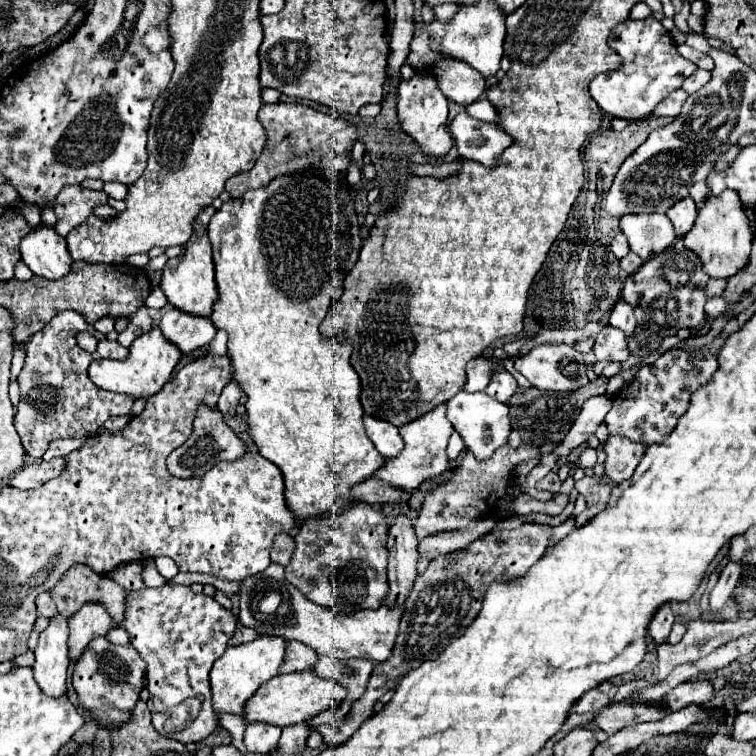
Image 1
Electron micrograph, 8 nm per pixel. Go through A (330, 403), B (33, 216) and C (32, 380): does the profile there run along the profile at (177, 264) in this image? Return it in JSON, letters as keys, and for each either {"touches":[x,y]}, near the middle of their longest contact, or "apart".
{"A":{"touches":[212,262]},"B":"apart","C":"apart"}

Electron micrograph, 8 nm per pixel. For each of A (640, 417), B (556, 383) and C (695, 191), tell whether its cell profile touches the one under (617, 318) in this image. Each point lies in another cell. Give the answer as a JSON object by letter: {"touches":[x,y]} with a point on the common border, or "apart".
{"A":"apart","B":"apart","C":"apart"}

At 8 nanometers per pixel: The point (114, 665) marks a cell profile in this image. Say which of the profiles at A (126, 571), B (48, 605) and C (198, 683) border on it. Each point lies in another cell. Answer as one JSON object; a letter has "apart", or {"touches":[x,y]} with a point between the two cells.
{"A":"apart","B":"apart","C":{"touches":[141,659]}}

